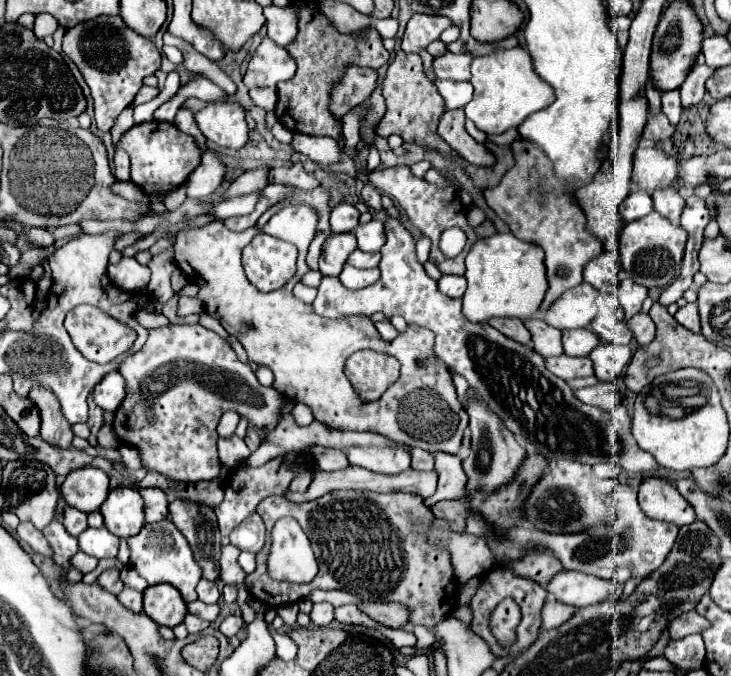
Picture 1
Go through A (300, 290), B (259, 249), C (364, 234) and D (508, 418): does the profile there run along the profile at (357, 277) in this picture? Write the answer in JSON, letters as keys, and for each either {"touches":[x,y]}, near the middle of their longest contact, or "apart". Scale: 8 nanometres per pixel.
{"A":"apart","B":"apart","C":"apart","D":{"touches":[360,288]}}

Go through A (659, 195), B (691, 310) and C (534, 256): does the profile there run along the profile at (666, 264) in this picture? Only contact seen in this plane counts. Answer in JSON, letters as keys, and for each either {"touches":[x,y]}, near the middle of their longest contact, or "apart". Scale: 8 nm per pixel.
{"A":{"touches":[665,217]},"B":"apart","C":"apart"}

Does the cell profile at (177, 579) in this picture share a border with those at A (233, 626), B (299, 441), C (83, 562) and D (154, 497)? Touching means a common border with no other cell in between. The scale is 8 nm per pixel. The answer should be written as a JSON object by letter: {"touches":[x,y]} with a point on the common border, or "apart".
{"A":"apart","B":"apart","C":"apart","D":{"touches":[157,521]}}

